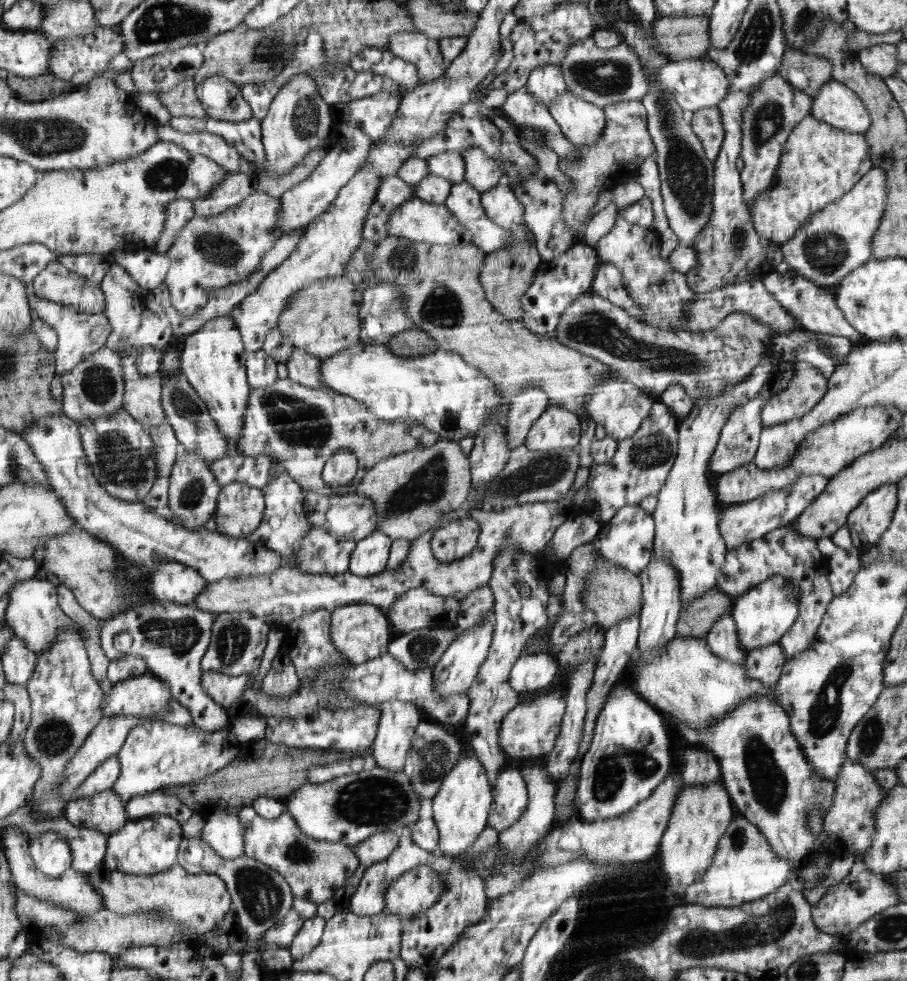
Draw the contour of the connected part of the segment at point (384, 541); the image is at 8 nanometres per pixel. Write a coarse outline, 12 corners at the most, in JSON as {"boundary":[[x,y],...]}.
{"boundary":[[380,531],[360,539],[351,552],[351,573],[385,570],[390,537]]}

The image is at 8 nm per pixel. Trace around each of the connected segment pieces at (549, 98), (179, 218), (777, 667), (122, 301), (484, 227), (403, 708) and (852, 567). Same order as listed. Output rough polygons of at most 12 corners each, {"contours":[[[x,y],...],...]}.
{"contours":[[[559,65],[535,68],[526,88],[547,108],[567,90]],[[185,198],[167,205],[167,222],[151,251],[162,254],[195,214]],[[779,643],[754,648],[747,677],[774,687],[785,655]],[[115,262],[100,285],[106,347],[163,352],[176,338],[153,290]],[[465,180],[445,205],[484,254],[509,244],[486,213],[482,193]],[[392,699],[382,709],[372,765],[408,769],[420,711]],[[831,537],[817,547],[828,561],[833,595],[843,595],[863,568],[859,547],[840,548]]]}

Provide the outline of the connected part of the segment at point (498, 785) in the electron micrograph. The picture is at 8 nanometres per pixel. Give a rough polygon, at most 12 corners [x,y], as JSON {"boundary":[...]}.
{"boundary":[[503,769],[494,785],[490,826],[500,834],[526,810],[519,769]]}

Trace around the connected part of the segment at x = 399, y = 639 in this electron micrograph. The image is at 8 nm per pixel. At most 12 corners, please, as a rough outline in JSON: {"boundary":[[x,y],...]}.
{"boundary":[[460,631],[399,633],[387,653],[404,668],[434,666]]}

